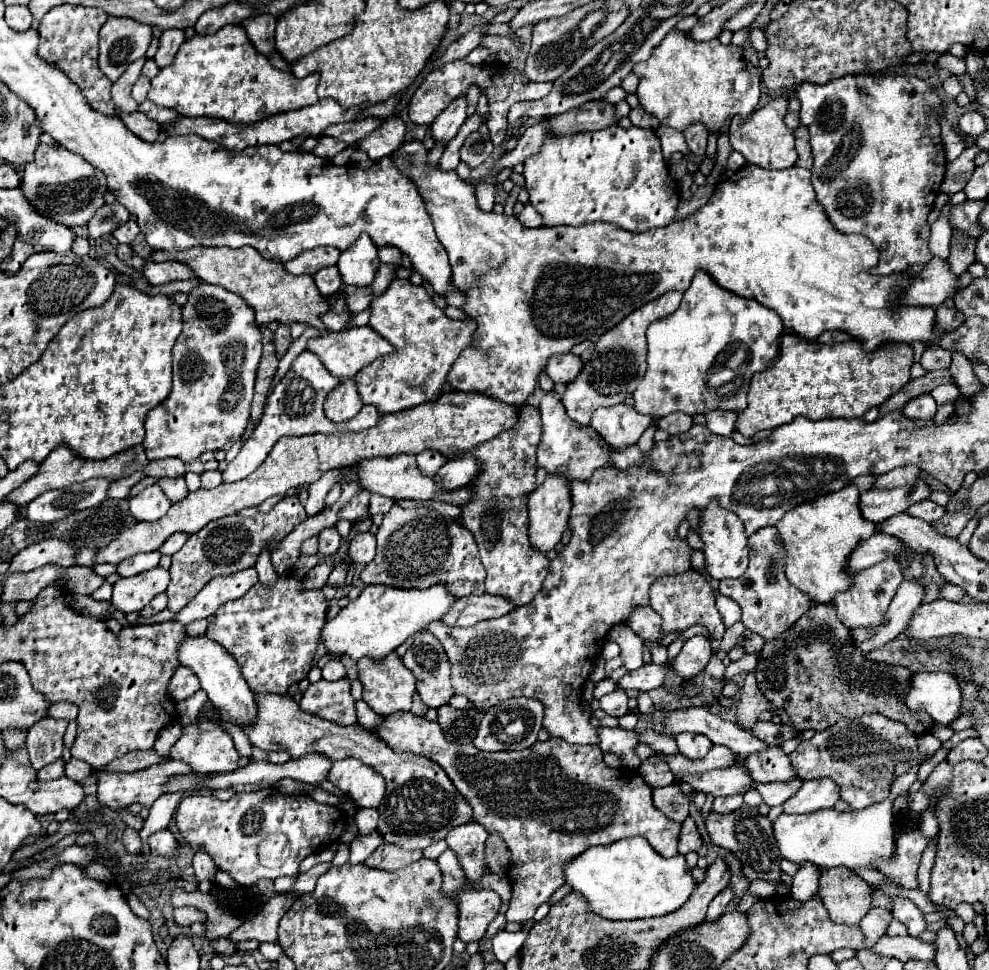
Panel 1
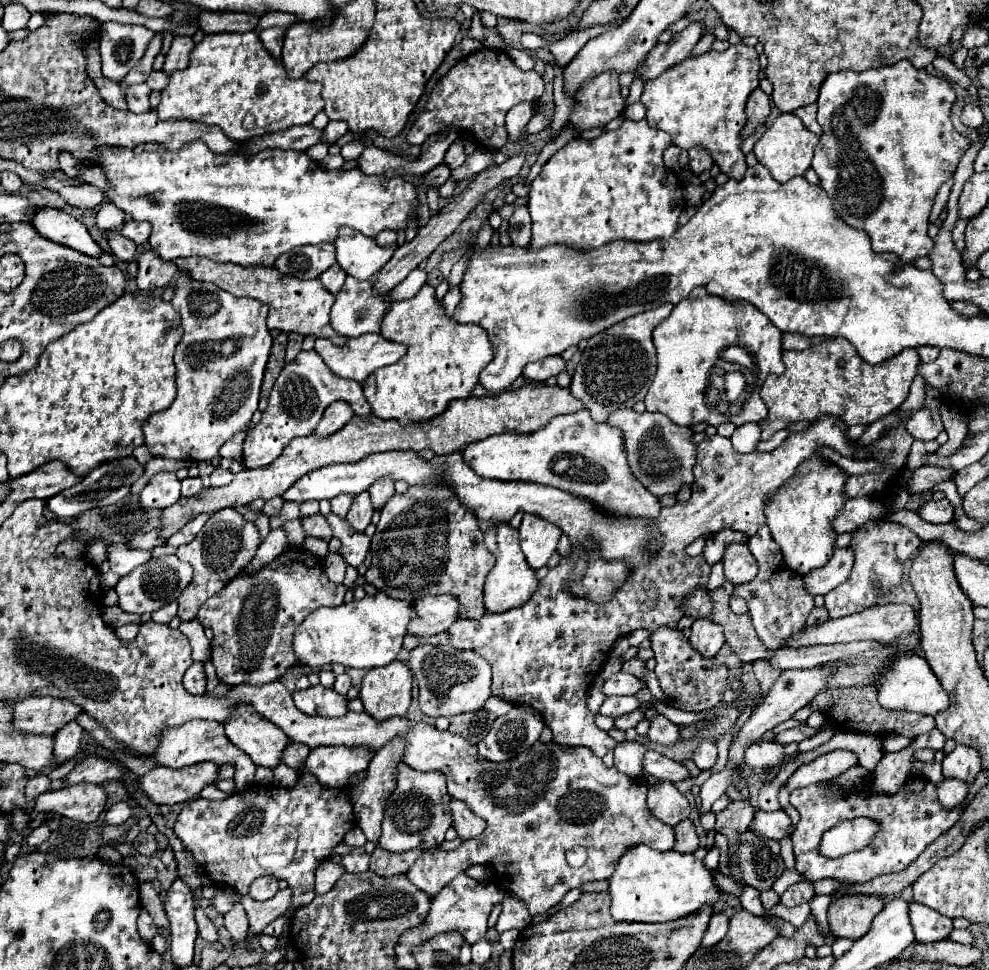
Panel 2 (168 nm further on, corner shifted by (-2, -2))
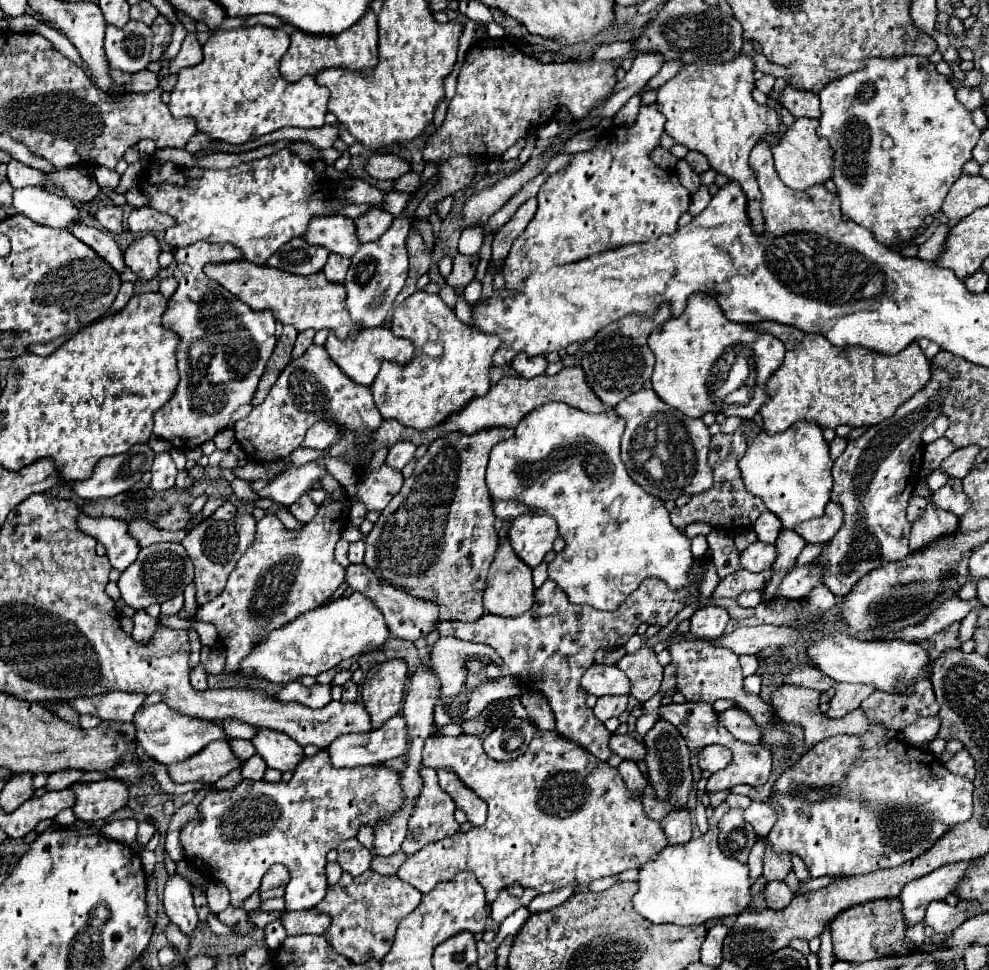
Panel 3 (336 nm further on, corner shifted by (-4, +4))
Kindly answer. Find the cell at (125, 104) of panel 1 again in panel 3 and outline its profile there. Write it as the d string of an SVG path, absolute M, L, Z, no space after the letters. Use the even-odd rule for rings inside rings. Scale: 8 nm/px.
M158 14L156 20L154 20L154 24L152 24L152 32L154 32L154 40L152 40L152 44L154 44L154 48L152 48L152 60L160 60L162 52L164 52L164 50L168 48L168 44L170 44L172 30L174 30L172 22L170 22L166 16Z

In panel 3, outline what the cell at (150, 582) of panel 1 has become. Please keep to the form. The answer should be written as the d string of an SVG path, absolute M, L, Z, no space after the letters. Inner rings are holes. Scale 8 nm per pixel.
M160 542L160 544L152 544L152 546L140 550L134 564L122 572L122 576L118 580L118 588L120 588L122 600L128 606L132 606L136 610L144 610L150 604L162 604L166 600L182 594L184 588L192 580L194 580L194 564L190 562L184 546L172 544L172 542Z

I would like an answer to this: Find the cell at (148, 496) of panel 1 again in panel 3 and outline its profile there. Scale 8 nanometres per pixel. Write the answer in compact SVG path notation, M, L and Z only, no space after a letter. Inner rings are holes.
M162 452L162 454L156 454L154 458L154 464L152 464L152 490L154 492L160 492L160 490L168 490L168 488L174 488L174 480L176 480L176 464L172 460L172 456L168 452Z

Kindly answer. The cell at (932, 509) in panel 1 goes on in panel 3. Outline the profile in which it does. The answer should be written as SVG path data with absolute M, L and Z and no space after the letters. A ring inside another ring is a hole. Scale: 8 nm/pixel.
M950 478L938 492L934 492L932 502L934 506L954 512L956 516L962 516L970 508L970 500L962 490L962 480L958 478Z

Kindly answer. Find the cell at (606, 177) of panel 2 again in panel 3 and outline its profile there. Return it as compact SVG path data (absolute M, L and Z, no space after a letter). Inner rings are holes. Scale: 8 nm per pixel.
M656 104L650 106L640 106L640 114L636 122L628 128L612 128L608 130L598 144L582 154L574 154L572 162L552 174L540 188L538 192L538 210L526 230L514 240L510 254L504 262L502 274L506 282L506 290L510 292L520 292L524 286L524 280L530 272L546 272L554 266L570 264L584 260L588 256L614 250L626 244L636 244L636 242L650 242L654 238L660 238L662 234L674 234L678 230L678 218L688 210L690 206L690 192L682 186L678 174L672 178L670 170L658 168L650 160L650 150L660 144L660 136L664 132L664 116L658 110Z

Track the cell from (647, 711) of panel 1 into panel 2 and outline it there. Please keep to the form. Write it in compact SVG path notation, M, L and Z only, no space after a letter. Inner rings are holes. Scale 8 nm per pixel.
M656 714L650 720L650 730L648 730L648 738L654 742L662 742L662 744L674 744L680 738L678 726L672 724L666 716Z

